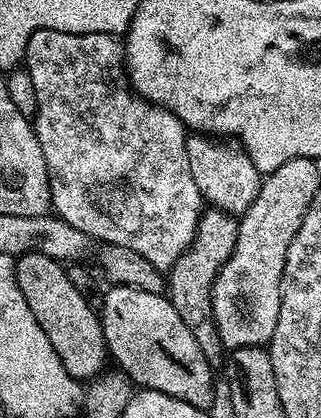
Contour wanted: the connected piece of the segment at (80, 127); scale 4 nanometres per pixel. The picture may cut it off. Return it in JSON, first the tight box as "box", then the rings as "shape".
{"box":[24,30,202,272],"shape":[[[39,30],[34,32],[34,36],[30,36],[24,56],[28,76],[30,80],[34,80],[34,92],[38,98],[34,129],[38,136],[38,144],[42,144],[42,156],[46,156],[52,210],[56,217],[78,228],[78,232],[86,232],[97,243],[134,248],[134,252],[146,256],[146,260],[150,260],[154,268],[165,272],[171,270],[172,265],[186,252],[186,248],[194,240],[194,232],[198,228],[198,220],[202,213],[202,199],[198,192],[198,184],[194,184],[194,176],[190,176],[190,160],[186,160],[184,123],[164,107],[155,106],[153,102],[141,98],[132,89],[125,70],[124,43],[119,37],[110,34],[71,34],[57,30]]]}

